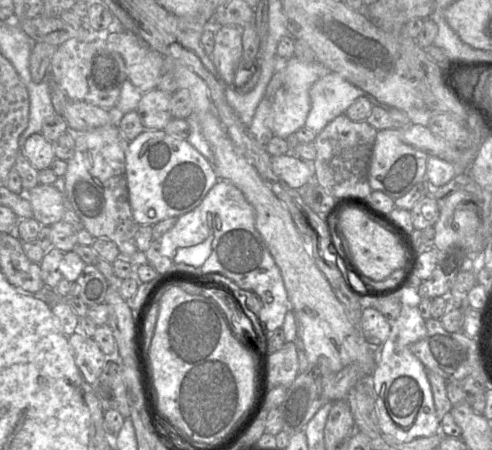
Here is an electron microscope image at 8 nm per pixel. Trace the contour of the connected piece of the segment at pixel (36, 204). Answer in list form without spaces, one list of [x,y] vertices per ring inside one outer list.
[[[39,183],[25,195],[31,204],[33,218],[41,225],[51,226],[62,220],[65,212],[63,199],[53,184]]]

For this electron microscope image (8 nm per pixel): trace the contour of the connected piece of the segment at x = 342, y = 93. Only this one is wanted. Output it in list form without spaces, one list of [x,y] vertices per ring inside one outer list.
[[[328,72],[309,91],[311,108],[305,127],[318,135],[332,120],[345,114],[359,97],[366,97],[373,106],[389,107],[357,88],[337,73]]]

